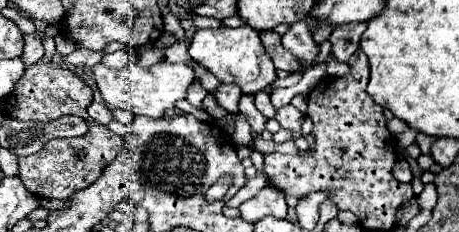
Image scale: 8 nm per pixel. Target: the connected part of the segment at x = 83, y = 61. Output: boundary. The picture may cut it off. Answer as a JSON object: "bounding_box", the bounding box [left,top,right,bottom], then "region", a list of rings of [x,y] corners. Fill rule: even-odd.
{"bounding_box":[63,50,103,68],"region":[[[75,50],[69,56],[65,56],[63,62],[67,66],[73,66],[73,68],[93,68],[95,64],[101,62],[101,56],[103,54],[97,54],[97,52],[91,52],[91,50]]]}

